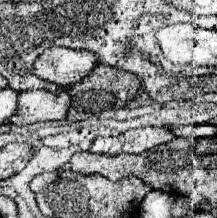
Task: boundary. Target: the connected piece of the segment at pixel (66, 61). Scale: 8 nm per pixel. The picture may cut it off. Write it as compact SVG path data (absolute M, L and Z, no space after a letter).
M52 46L46 48L32 66L32 72L52 84L58 86L72 86L80 82L96 64L96 56L86 50L72 50Z

